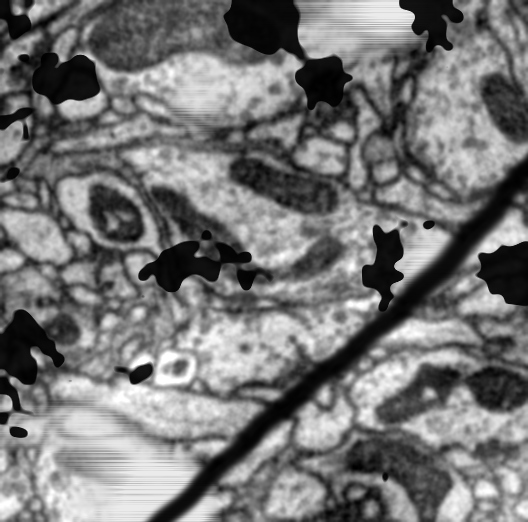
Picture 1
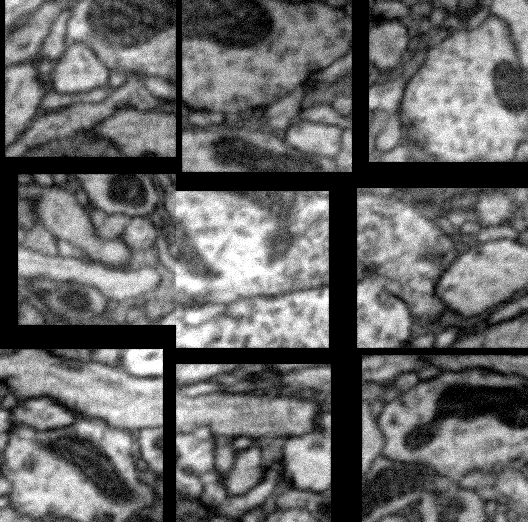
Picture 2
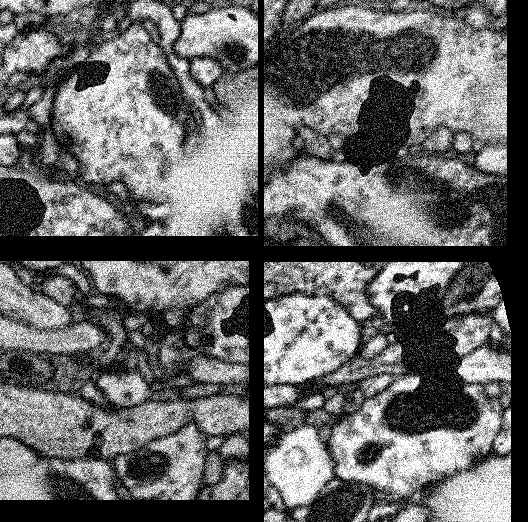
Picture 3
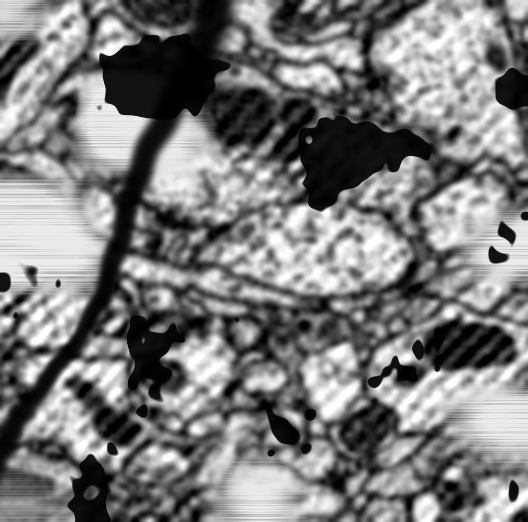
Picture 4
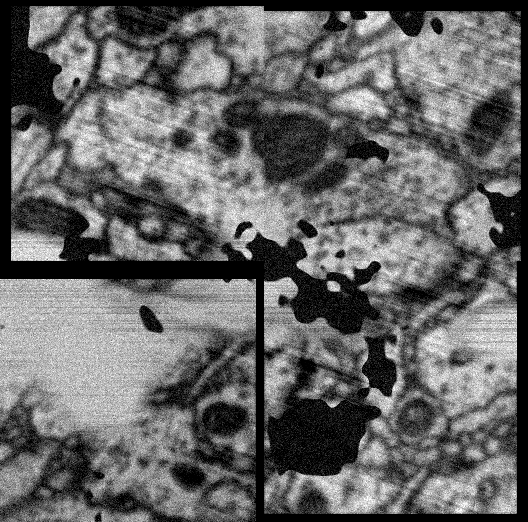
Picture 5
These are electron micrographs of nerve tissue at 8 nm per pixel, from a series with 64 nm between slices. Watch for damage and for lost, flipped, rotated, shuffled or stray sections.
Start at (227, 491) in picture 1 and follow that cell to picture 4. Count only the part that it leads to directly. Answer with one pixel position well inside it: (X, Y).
(157, 464)

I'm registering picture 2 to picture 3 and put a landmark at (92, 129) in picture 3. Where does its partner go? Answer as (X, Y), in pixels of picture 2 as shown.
(435, 121)

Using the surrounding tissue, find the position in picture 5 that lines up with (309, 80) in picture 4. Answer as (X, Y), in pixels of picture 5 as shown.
(347, 103)

